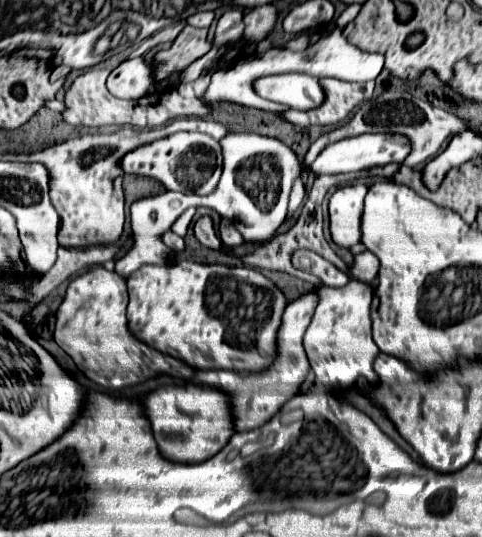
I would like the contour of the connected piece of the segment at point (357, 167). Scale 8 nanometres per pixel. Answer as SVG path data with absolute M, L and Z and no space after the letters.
M375 133L375 135L357 135L345 141L337 141L333 145L327 145L317 159L313 161L313 167L309 167L315 175L321 173L349 173L349 171L363 171L371 167L381 167L389 163L403 163L409 155L411 147L407 137L395 135L395 133Z

